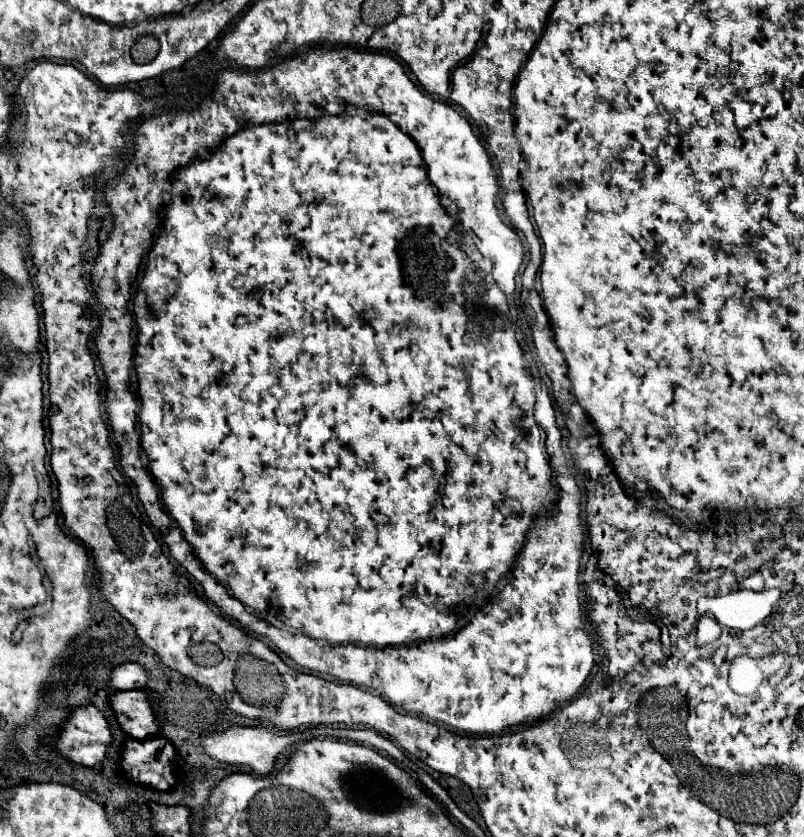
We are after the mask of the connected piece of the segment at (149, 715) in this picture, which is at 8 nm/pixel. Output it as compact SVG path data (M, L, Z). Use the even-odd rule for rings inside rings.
M128 690L118 692L110 698L120 728L136 740L146 740L150 736L162 734L162 728L156 720L156 714L150 704L150 692L146 690Z

